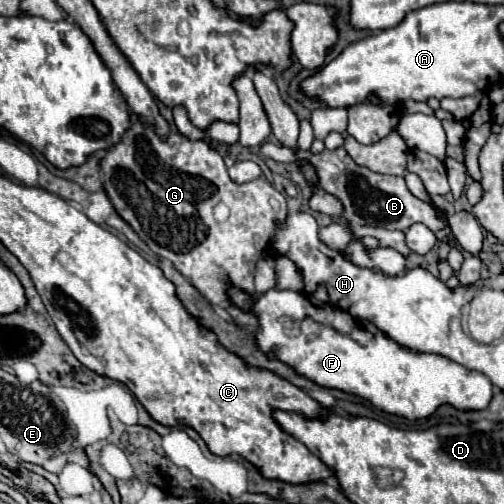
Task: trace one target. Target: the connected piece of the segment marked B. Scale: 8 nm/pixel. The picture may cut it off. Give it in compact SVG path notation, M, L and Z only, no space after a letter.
M336 148L336 150L324 150L320 154L314 152L306 152L304 156L316 170L318 182L320 186L338 196L344 204L344 212L346 218L352 220L358 226L382 226L388 230L406 230L410 228L410 224L414 222L422 222L424 226L428 226L432 232L444 230L448 226L448 222L440 216L448 216L448 212L444 208L438 208L430 202L424 202L420 198L416 198L402 176L388 176L388 174L378 174L378 172L370 172L368 168L362 168L358 164L354 164L354 160L348 156L348 152L344 148Z

